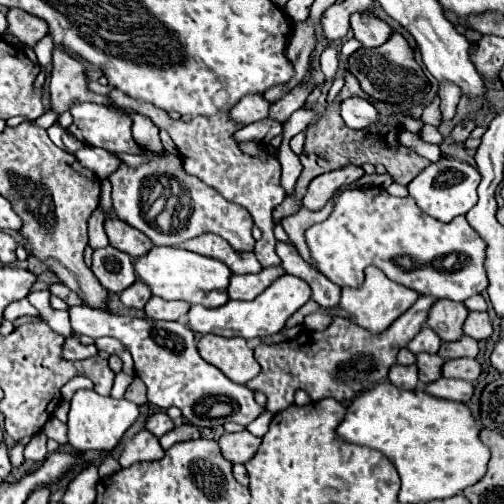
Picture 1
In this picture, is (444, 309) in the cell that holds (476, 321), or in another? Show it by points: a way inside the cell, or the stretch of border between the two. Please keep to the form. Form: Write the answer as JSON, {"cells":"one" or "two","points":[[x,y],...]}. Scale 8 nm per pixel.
{"cells":"two","points":[[464,335],[462,327],[470,311]]}

